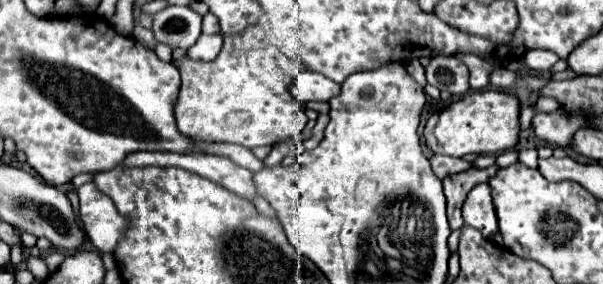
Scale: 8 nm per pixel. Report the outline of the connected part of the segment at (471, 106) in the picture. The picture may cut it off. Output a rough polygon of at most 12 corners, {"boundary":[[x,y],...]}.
{"boundary":[[474,91],[430,115],[432,153],[500,153],[518,143],[520,103]]}

